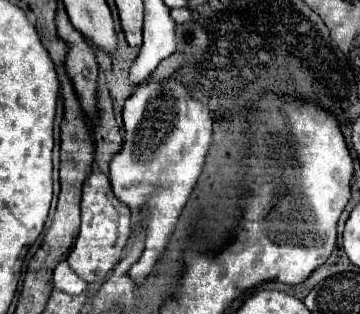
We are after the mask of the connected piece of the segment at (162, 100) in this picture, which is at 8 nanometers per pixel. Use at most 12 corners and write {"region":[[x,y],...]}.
{"region":[[156,77],[132,93],[110,163],[150,211],[142,281],[166,249],[212,141],[208,107]]}

